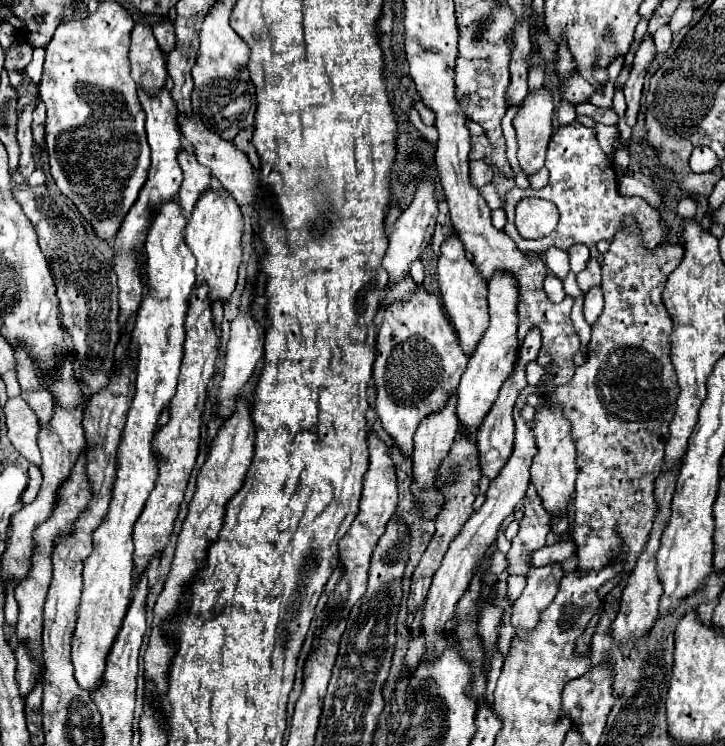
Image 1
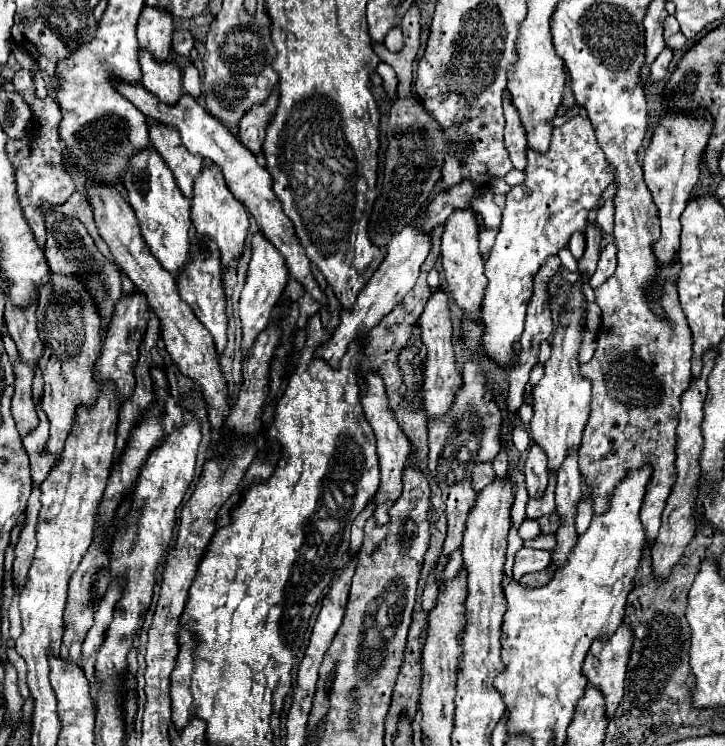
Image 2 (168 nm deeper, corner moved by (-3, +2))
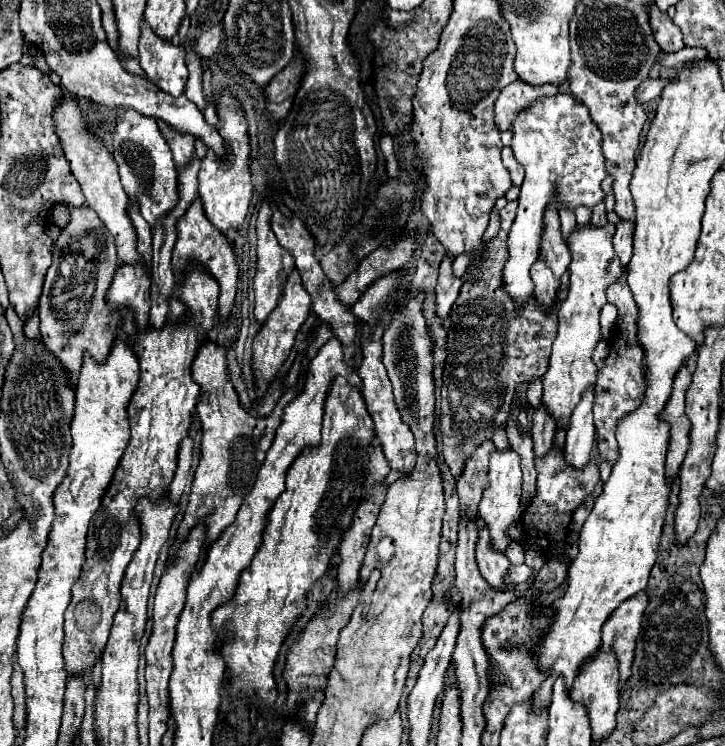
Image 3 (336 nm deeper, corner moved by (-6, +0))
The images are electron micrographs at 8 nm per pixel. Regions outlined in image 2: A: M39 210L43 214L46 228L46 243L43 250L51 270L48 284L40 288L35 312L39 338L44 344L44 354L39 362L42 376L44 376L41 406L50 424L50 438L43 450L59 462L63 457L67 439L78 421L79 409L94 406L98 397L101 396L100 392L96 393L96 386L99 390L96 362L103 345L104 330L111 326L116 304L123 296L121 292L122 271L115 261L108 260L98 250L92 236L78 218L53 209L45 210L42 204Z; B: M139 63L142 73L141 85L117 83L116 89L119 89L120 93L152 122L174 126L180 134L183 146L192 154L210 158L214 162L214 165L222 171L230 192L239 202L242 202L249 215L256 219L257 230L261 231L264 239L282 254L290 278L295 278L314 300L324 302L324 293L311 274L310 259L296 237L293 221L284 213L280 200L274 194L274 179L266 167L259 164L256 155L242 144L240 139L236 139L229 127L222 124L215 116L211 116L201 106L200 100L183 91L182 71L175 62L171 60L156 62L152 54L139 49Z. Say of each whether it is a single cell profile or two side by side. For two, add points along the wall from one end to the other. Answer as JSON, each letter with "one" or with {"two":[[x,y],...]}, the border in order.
{"A":{"two":[[51,273],[74,276],[80,282],[81,287],[91,298],[92,306],[104,329]]},"B":{"two":[[140,85],[169,105],[174,104],[184,92]]}}

